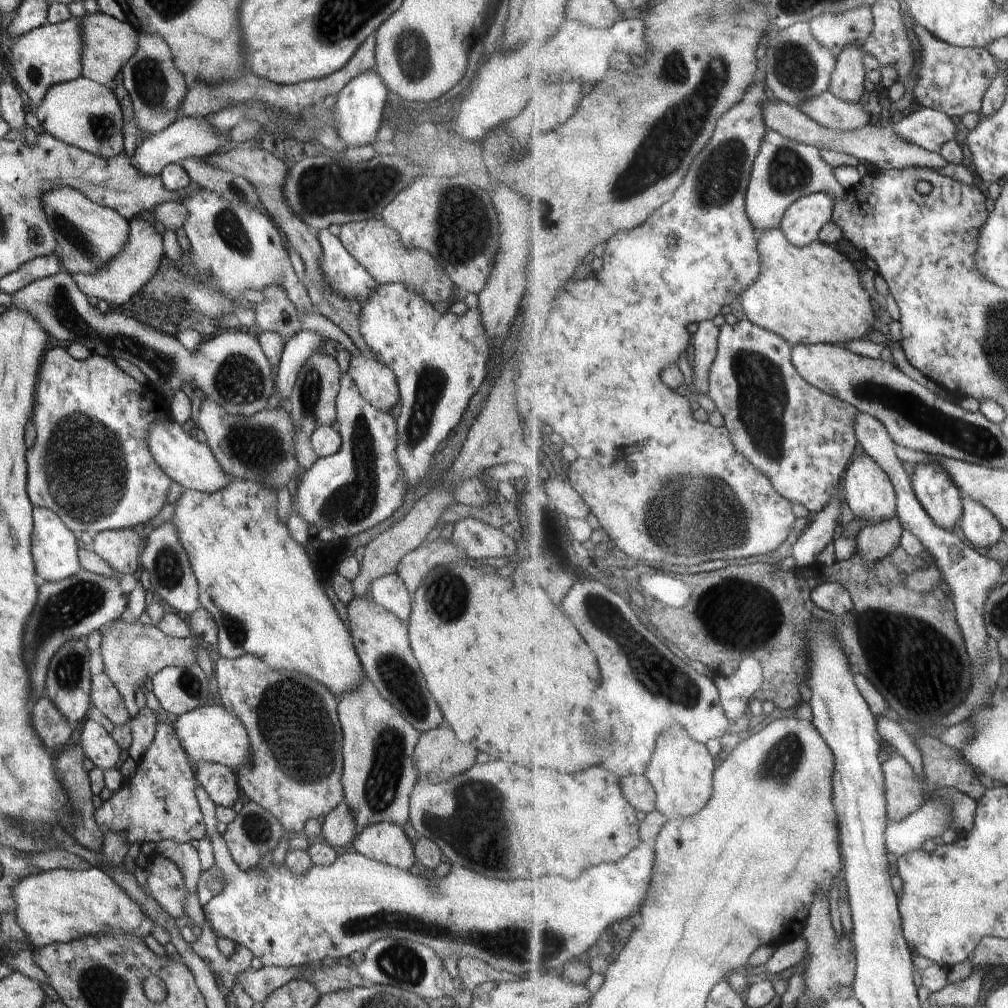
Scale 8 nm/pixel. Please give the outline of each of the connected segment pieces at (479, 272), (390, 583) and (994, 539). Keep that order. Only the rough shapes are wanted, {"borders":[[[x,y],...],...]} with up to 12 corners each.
{"borders":[[[420,176],[380,214],[458,290],[484,290],[498,246],[490,196]],[[398,574],[372,580],[378,606],[409,622],[412,598]],[[974,498],[961,524],[974,548],[994,547],[1006,529]]]}

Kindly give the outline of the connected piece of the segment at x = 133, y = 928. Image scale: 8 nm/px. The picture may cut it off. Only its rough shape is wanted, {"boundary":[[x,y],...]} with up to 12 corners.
{"boundary":[[59,868],[12,886],[33,949],[156,925],[110,876]]}

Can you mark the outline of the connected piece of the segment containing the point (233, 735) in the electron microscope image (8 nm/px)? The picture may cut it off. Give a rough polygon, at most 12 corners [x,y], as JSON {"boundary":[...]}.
{"boundary":[[216,699],[174,728],[195,764],[250,767],[248,733]]}

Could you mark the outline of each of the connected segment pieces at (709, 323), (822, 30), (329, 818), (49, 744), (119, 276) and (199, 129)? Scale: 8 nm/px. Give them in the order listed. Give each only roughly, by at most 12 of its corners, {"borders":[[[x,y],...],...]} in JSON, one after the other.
{"borders":[[[702,321],[693,336],[696,388],[710,395],[720,326]],[[872,6],[822,14],[816,40],[840,56],[870,40]],[[342,802],[325,816],[320,839],[340,850],[356,836],[356,822]],[[42,697],[32,708],[46,748],[69,742],[74,726]],[[130,220],[124,250],[71,277],[88,298],[124,304],[158,275],[163,236]],[[182,117],[143,140],[131,164],[159,176],[229,140],[206,118]]]}

